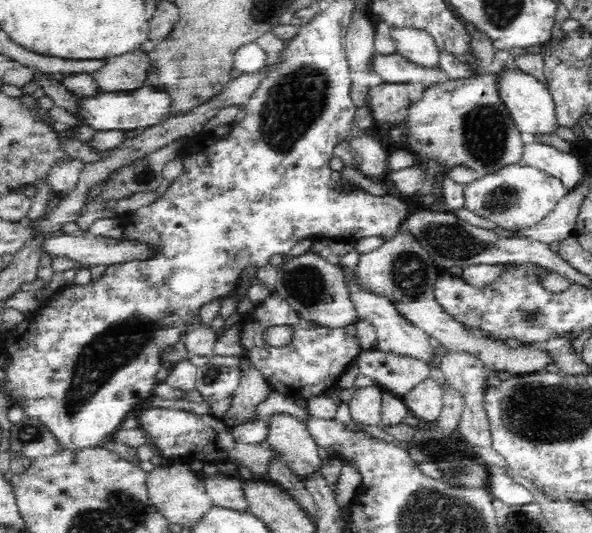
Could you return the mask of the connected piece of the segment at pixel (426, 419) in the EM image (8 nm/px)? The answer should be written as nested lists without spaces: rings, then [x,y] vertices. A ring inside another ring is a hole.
[[[430,375],[419,381],[415,387],[401,398],[409,408],[410,413],[417,417],[424,426],[430,426],[437,421],[443,402],[443,390]]]

